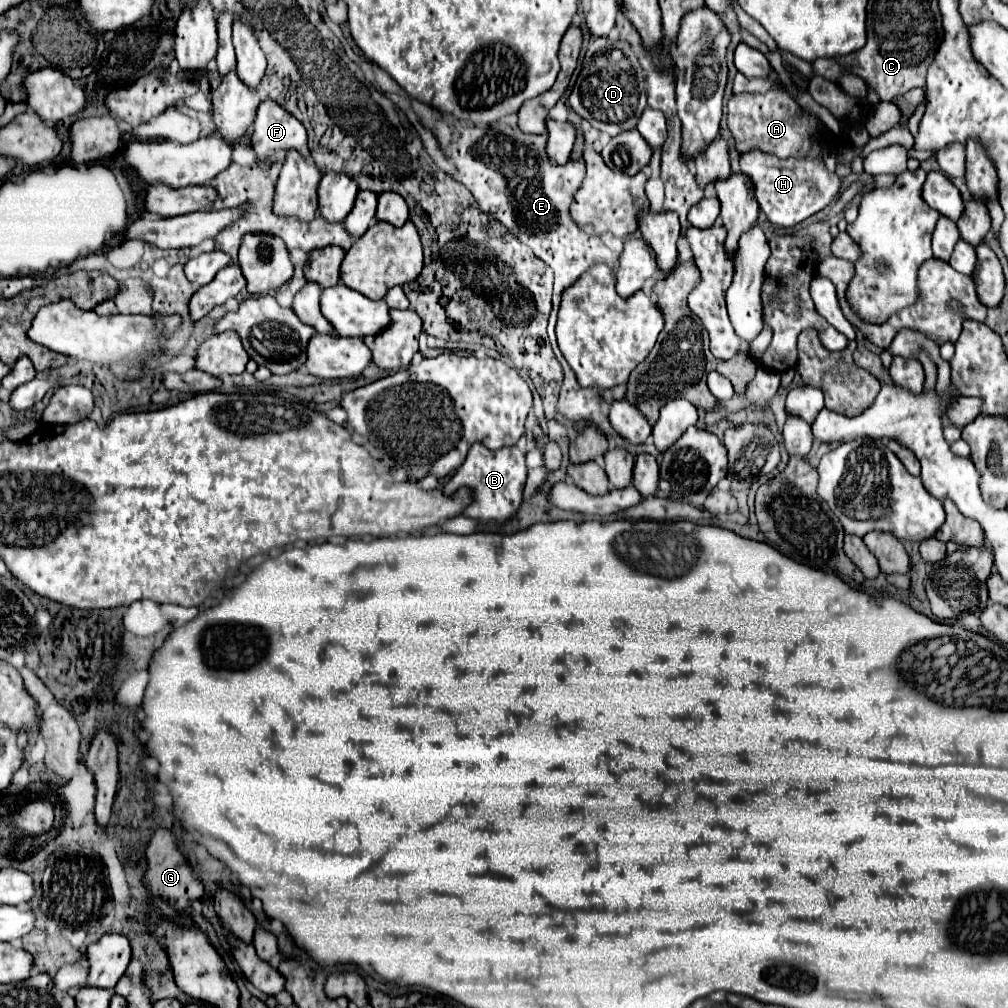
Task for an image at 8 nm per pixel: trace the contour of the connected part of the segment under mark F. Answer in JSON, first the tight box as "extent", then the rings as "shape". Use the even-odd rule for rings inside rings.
{"extent":[251,98,309,164],"shape":[[[269,98],[259,104],[257,118],[253,122],[251,148],[259,162],[269,164],[283,164],[287,152],[295,148],[303,158],[309,158],[305,126]]]}

